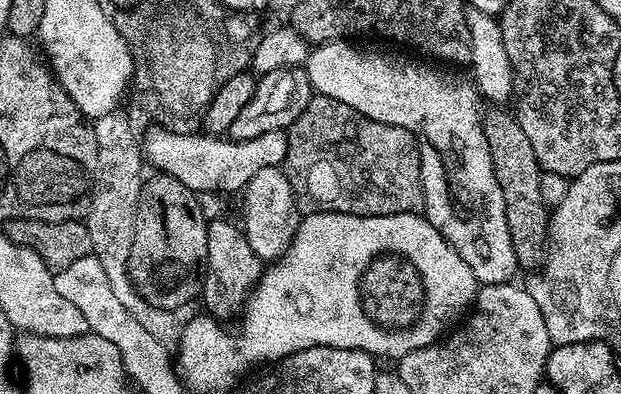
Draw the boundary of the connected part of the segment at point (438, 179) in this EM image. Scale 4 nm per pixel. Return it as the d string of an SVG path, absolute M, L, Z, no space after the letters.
M347 39L326 41L308 52L305 68L312 90L320 97L337 99L337 103L353 107L353 111L369 119L405 127L415 134L421 159L422 212L427 221L433 223L433 227L441 231L453 251L457 251L457 255L461 255L461 259L469 263L480 286L510 282L514 278L511 276L515 269L520 268L520 263L513 251L513 239L509 235L509 223L505 219L505 195L501 195L501 183L497 183L497 175L493 171L493 159L489 155L489 143L483 130L483 113L479 109L481 94L476 89L474 80L467 75L458 77L455 74L458 72L436 67L414 56L411 58L402 57L399 53L374 53L371 49L358 49L355 45L358 44Z

